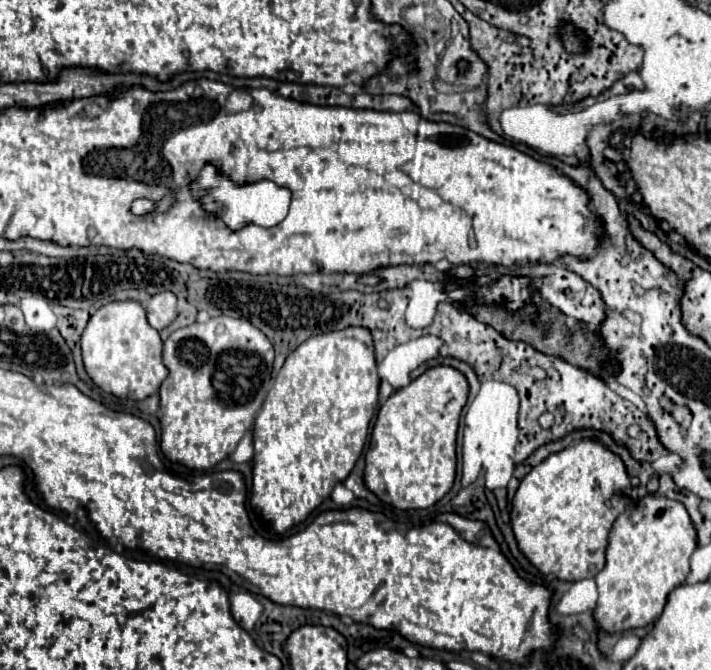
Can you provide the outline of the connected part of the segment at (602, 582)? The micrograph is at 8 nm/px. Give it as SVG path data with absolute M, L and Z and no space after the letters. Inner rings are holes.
M647 495L643 499L633 501L613 523L609 533L609 545L607 545L607 563L597 573L597 589L599 599L593 611L593 617L597 625L607 633L623 633L629 629L645 627L661 615L667 595L673 587L681 585L689 573L689 557L695 551L695 529L693 523L685 511L685 507L679 501L671 501L667 497L659 495Z

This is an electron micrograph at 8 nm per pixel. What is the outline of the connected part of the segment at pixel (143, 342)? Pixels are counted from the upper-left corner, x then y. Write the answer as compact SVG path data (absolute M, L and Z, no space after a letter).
M115 301L101 307L87 323L83 337L83 363L87 375L105 393L119 399L141 401L155 395L167 377L161 361L161 337L145 317L145 309L135 301Z

